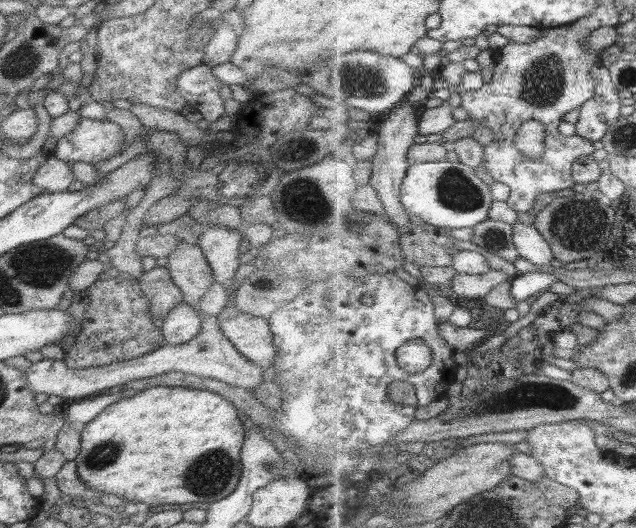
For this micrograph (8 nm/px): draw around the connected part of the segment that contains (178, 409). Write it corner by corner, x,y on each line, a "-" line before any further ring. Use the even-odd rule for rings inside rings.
151,387
141,391
139,397
121,399
105,407
80,429
81,449
74,459
77,475
91,490
116,495
133,504
211,504
228,497
239,483
239,455
246,437
243,421
237,407
217,393

